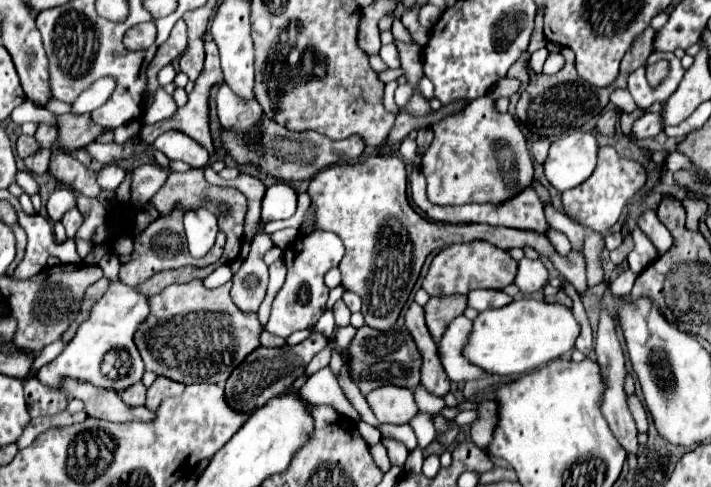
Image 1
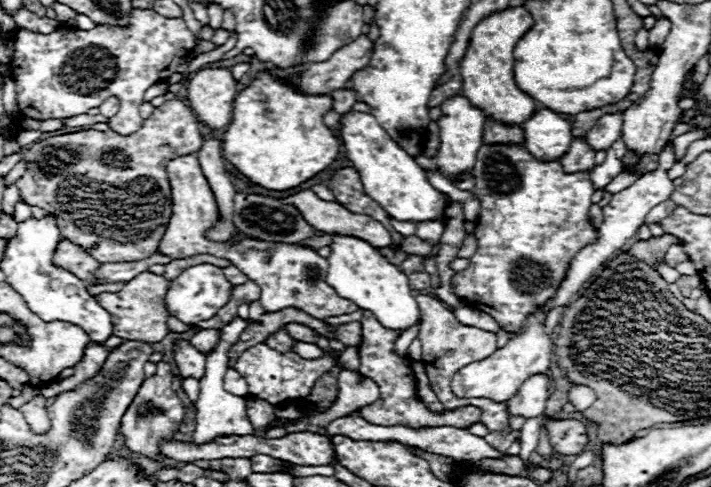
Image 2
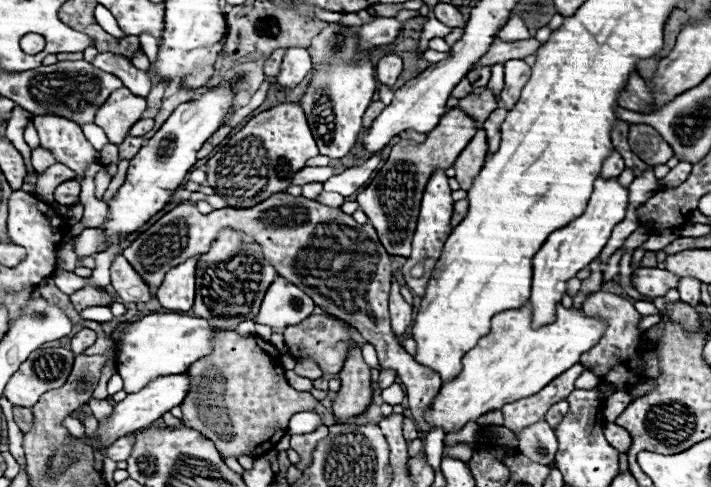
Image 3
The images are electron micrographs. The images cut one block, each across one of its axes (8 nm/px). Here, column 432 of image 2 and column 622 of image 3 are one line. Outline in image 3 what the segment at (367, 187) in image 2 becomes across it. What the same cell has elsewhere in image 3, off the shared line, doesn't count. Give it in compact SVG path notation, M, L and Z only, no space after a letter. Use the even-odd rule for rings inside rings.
M596 180L594 192L588 200L588 206L582 216L572 220L568 226L552 232L546 240L546 244L534 254L532 266L532 326L540 328L546 324L552 324L556 320L556 304L566 294L566 282L574 278L582 268L586 268L592 260L598 258L602 248L606 246L612 228L624 220L628 206L628 188L622 188L616 180Z

